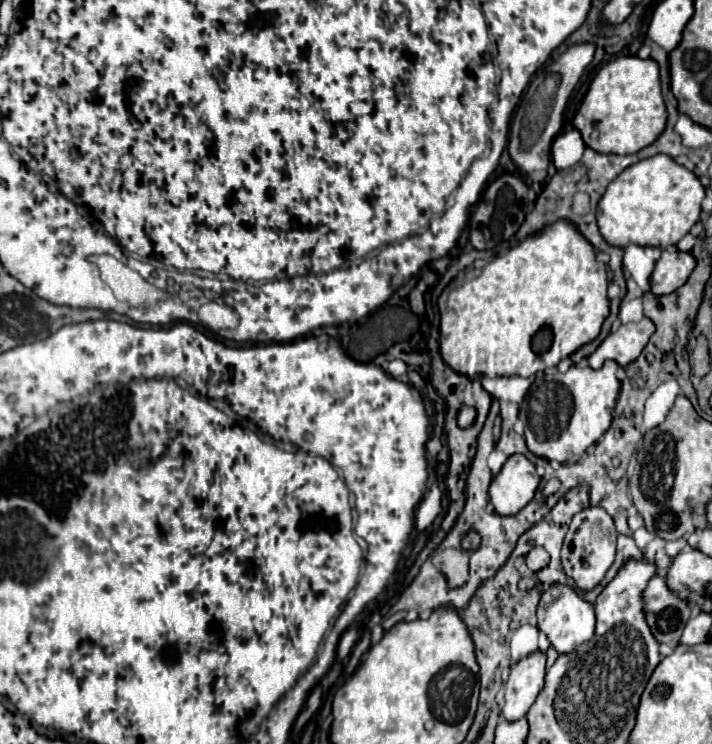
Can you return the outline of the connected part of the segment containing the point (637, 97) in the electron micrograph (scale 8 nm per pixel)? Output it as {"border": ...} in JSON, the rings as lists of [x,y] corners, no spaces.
{"border":[[[622,55],[602,65],[596,73],[572,123],[590,149],[598,153],[630,155],[654,143],[664,131],[666,119],[668,113],[660,91],[658,63],[654,59]]]}

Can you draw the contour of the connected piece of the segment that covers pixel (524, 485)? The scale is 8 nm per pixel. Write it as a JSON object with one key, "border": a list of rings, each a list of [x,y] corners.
{"border":[[[512,455],[492,479],[488,493],[496,513],[516,515],[532,501],[538,485],[540,477],[534,469],[534,463],[524,455]]]}

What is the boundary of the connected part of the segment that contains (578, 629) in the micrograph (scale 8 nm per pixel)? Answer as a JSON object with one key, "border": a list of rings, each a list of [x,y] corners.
{"border":[[[552,585],[548,591],[542,593],[536,617],[538,617],[538,629],[548,637],[550,645],[560,655],[568,655],[584,641],[590,641],[594,633],[594,625],[596,625],[594,607],[566,585]]]}

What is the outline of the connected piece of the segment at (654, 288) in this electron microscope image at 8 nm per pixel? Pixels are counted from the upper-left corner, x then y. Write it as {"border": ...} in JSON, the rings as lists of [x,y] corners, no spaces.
{"border":[[[664,249],[650,277],[650,291],[654,295],[674,293],[678,287],[682,287],[688,281],[694,267],[696,267],[696,259],[692,257],[692,253]]]}

